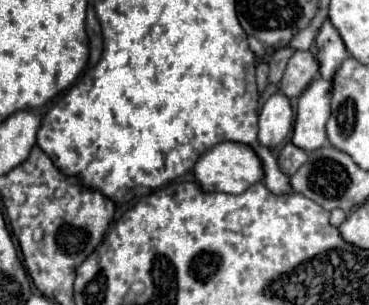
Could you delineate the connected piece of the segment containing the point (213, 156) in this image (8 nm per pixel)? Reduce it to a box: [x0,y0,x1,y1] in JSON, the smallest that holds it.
[195,142,265,194]

